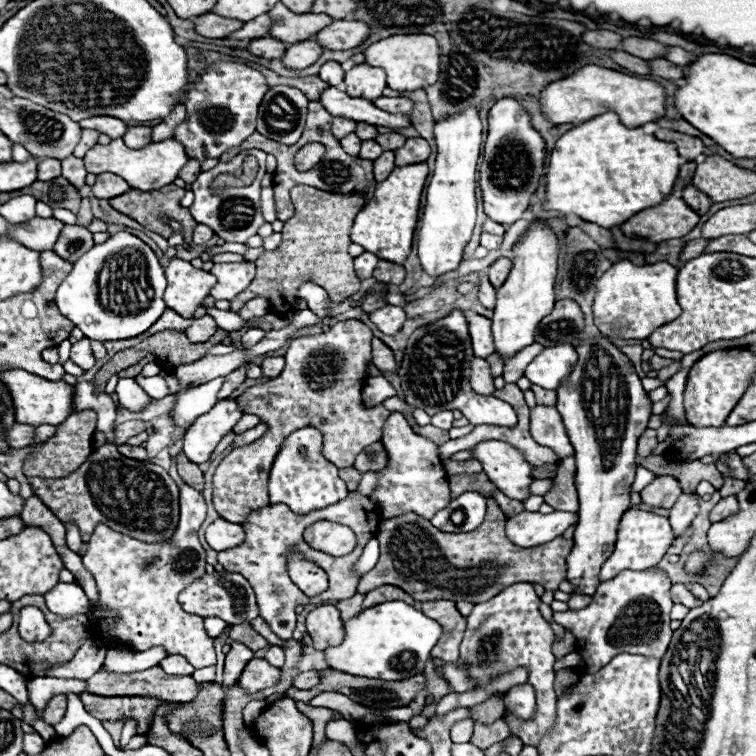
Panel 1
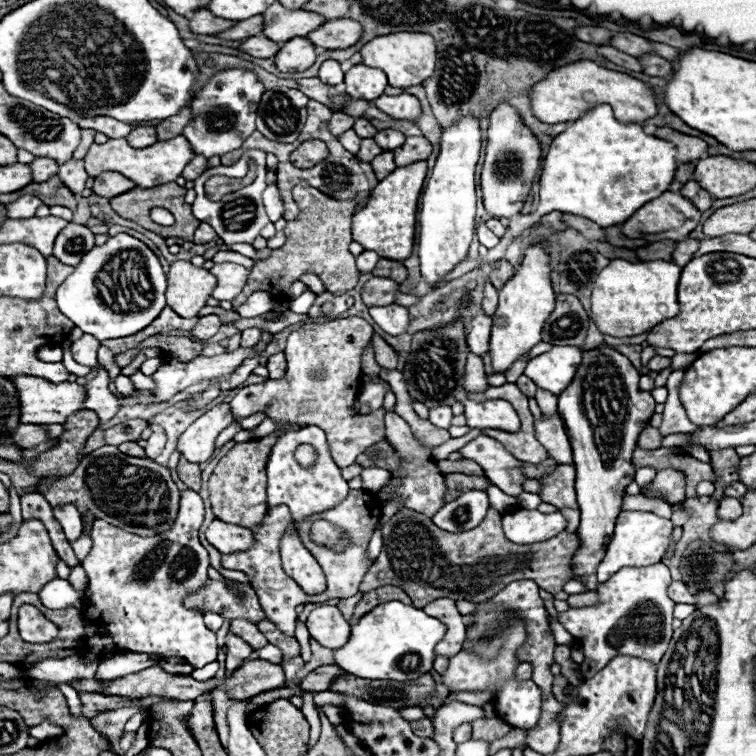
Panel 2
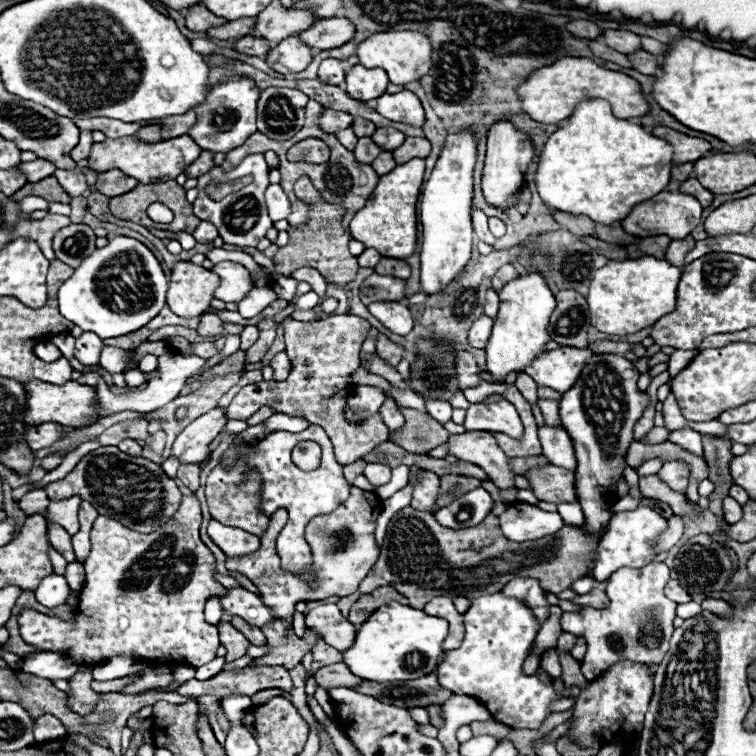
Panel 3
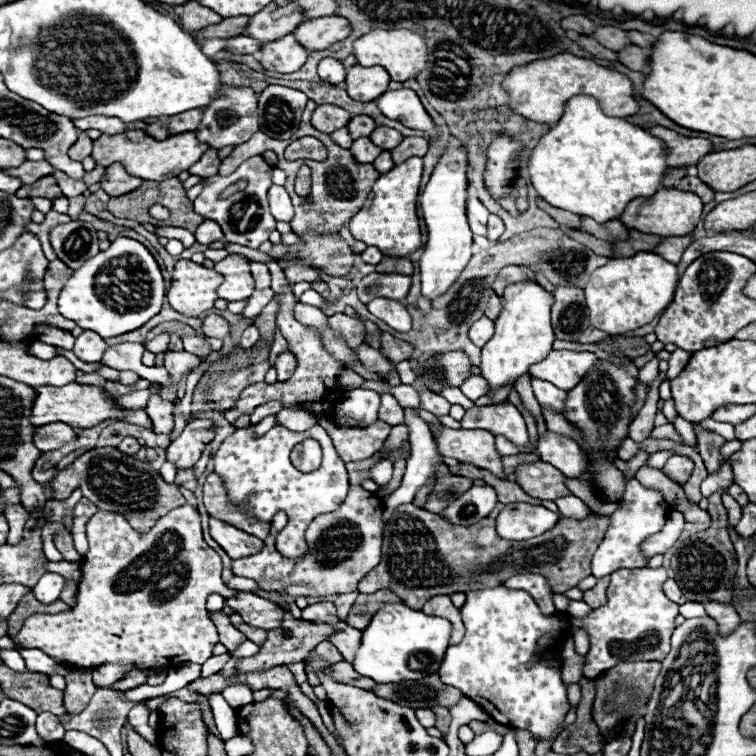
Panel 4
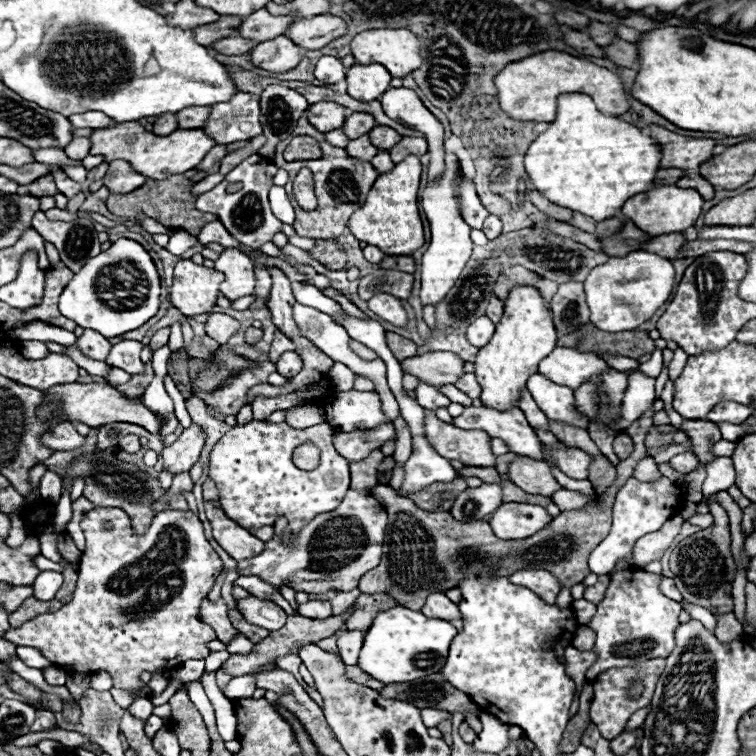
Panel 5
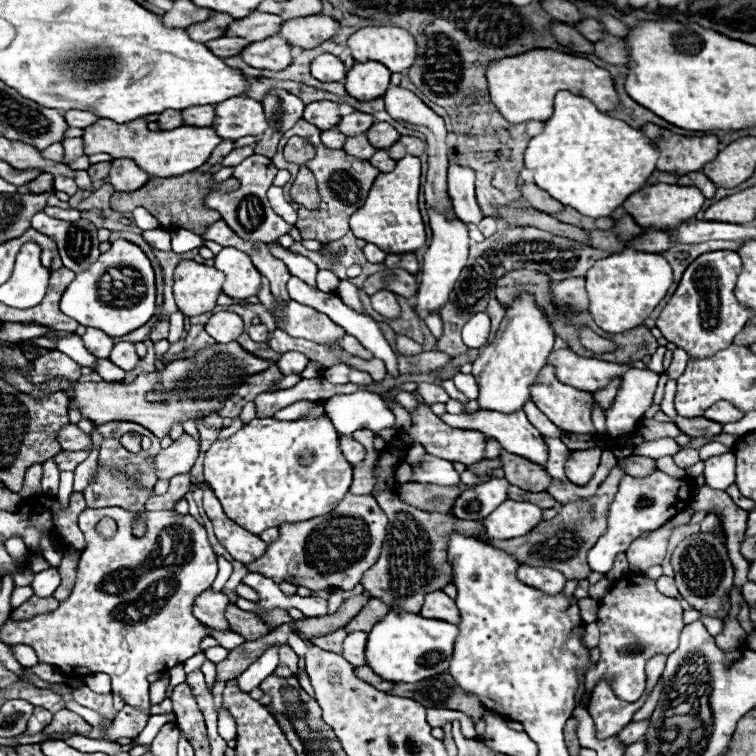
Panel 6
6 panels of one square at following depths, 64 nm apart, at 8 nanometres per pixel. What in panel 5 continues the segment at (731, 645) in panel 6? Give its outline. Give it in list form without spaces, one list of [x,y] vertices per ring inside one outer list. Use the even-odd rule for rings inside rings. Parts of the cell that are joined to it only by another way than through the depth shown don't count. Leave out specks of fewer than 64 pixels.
[[[714,612],[714,618],[716,618],[716,638],[720,642],[730,642],[730,640],[736,640],[742,636],[744,628],[742,624],[736,620],[734,612],[728,612],[728,614],[718,614]]]

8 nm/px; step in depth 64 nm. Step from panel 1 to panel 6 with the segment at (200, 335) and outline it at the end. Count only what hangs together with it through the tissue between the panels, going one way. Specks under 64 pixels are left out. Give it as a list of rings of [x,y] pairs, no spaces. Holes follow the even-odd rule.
[[[218,312],[212,314],[212,318],[206,322],[206,332],[220,344],[234,342],[242,332],[244,324],[238,314],[234,312]]]

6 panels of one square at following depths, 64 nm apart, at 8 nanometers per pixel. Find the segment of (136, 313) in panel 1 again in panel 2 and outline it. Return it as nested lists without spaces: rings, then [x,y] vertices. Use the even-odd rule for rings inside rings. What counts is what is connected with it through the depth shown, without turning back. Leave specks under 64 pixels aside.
[[[116,234],[106,244],[86,252],[74,272],[60,284],[56,302],[84,334],[102,340],[126,338],[150,326],[166,306],[166,276],[156,254],[138,238]]]

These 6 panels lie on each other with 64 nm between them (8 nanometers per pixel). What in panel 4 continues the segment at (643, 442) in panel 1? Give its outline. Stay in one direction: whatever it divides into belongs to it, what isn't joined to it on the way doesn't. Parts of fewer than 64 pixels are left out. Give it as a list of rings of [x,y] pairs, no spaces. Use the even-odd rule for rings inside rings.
[[[672,424],[656,426],[656,428],[652,430],[650,438],[654,438],[654,440],[664,440],[664,438],[668,438],[668,440],[673,440],[676,442],[682,441],[682,438],[680,438],[680,435],[676,432]]]

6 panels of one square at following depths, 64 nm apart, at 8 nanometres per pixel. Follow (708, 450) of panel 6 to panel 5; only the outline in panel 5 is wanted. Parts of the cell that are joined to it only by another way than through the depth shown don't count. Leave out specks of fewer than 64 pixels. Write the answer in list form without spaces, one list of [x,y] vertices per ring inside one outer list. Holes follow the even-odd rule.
[[[720,440],[720,442],[716,442],[714,444],[714,448],[712,448],[712,452],[716,454],[716,456],[732,456],[732,452],[734,452],[734,448],[736,448],[736,442],[728,442],[728,440]]]

